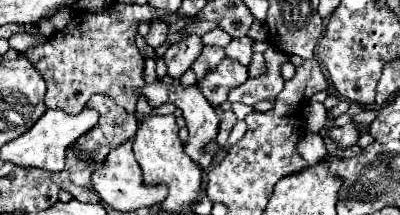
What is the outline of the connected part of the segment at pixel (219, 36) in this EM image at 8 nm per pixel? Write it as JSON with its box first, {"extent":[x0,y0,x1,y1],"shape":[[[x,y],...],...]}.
{"extent":[202,28,232,48],"shape":[[[214,28],[212,32],[208,32],[208,34],[202,36],[202,42],[204,42],[206,46],[220,46],[220,48],[224,48],[224,46],[228,46],[228,44],[232,42],[232,36],[226,34],[226,32],[220,30],[220,28]]]}

